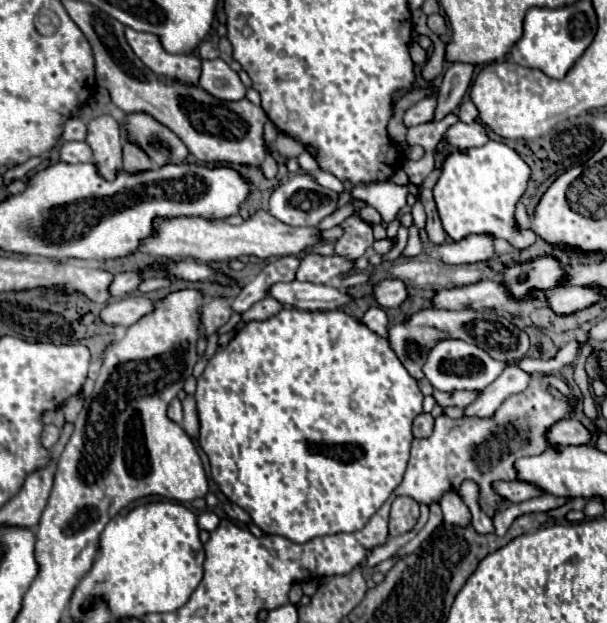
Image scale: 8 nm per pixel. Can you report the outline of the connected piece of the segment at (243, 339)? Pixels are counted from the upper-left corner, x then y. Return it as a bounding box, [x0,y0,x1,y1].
[194,308,424,544]

